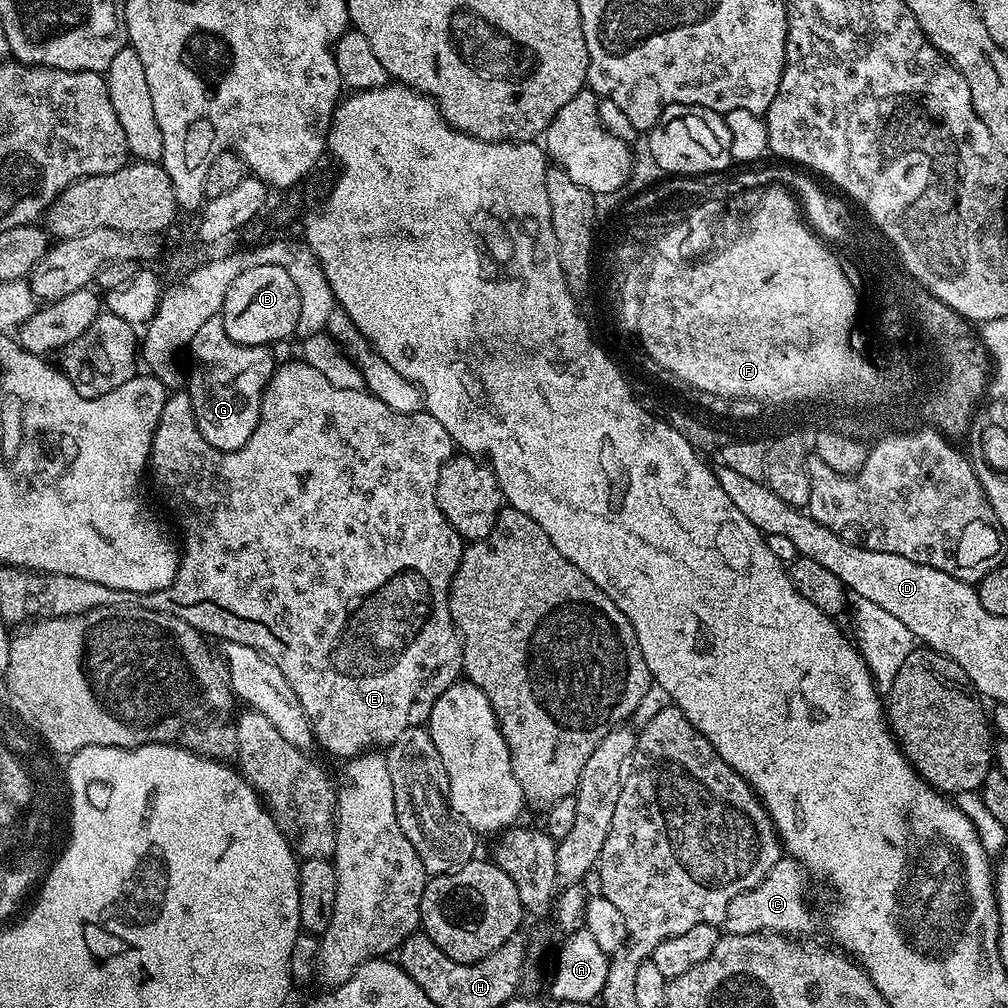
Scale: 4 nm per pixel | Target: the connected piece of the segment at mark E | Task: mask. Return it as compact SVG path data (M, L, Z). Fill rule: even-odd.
M301 358L292 360L289 364L279 365L273 372L265 394L260 400L260 417L254 434L250 434L246 446L233 452L218 450L210 446L206 438L202 438L196 425L191 395L184 390L173 391L165 399L162 414L158 418L158 426L154 430L150 476L151 479L152 476L156 479L161 494L168 499L169 506L176 511L176 516L184 527L184 540L188 543L188 549L183 549L180 571L177 572L171 586L141 595L138 603L142 608L182 618L205 637L217 636L217 641L242 643L263 653L274 666L282 670L294 693L298 694L302 706L308 711L315 743L319 747L324 747L330 755L351 758L361 756L363 752L373 751L377 746L387 746L398 738L398 734L427 725L430 710L434 710L434 702L438 702L440 695L451 684L461 679L464 670L464 646L460 633L452 623L448 605L448 588L452 585L452 579L460 565L466 541L458 534L458 530L454 530L454 526L450 526L450 522L436 505L436 486L440 477L440 468L452 459L453 455L452 436L446 434L446 426L442 426L442 422L438 422L438 418L431 416L427 410L423 412L390 410L386 402L382 402L364 388L339 389L332 386L325 375L320 374L314 366L308 365ZM374 548L378 550L378 554L380 554L380 548L392 550L392 576L384 576L384 580L380 580L376 588L368 588L368 596L364 596L364 600L356 604L356 608L360 608L360 616L348 616L348 624L344 624L344 628L336 632L336 640L322 638L324 628L328 628L328 624L324 622L328 618L330 622L334 622L332 620L334 600L336 600L334 596L338 596L338 586L348 586L348 582L342 584L342 572L346 570L346 574L350 572L354 574L358 570L360 574L362 570L364 574L364 566L374 556ZM386 604L392 604L392 624L388 624L388 628L382 628L382 618L386 618L384 616ZM378 628L382 628L384 636L386 636L386 630L388 634L392 634L392 668L356 668L356 672L352 672L352 648L356 648L356 644L352 644L352 640L348 640L348 644L340 644L338 638L362 638L366 630L378 630Z

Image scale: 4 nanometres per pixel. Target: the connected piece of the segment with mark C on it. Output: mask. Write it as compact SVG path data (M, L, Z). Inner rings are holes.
M781 858L761 884L738 894L738 898L730 902L728 916L722 925L723 931L730 936L775 932L789 938L803 937L803 932L812 928L812 912L804 897L804 876L806 870L797 860Z

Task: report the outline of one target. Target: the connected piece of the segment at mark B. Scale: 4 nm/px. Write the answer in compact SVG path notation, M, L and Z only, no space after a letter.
M252 264L241 267L234 278L222 309L224 329L239 344L267 344L289 339L296 332L300 321L300 295L294 286L294 278L282 270L282 266Z

